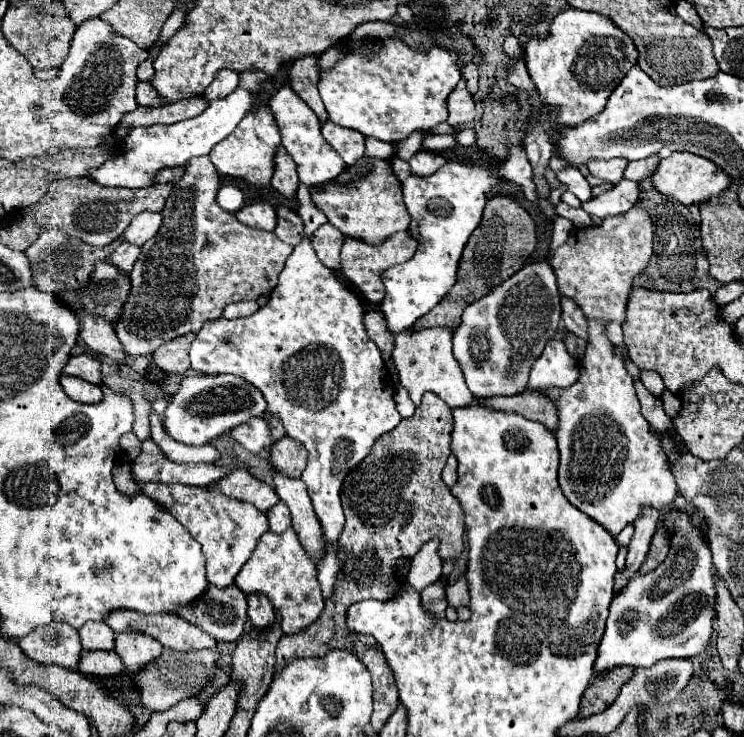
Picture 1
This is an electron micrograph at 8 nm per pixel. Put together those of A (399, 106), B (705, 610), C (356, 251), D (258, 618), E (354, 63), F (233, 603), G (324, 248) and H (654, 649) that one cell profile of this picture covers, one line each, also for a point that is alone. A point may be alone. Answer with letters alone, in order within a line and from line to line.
A E
B H
C
D
F
G

